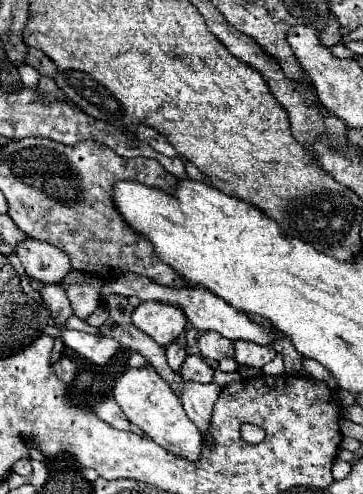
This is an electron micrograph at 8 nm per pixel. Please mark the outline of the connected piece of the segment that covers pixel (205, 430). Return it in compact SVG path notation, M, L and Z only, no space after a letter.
M183 382L183 408L187 416L193 420L193 424L199 428L199 432L205 438L205 446L211 446L209 442L209 422L213 404L219 398L221 388L217 384L197 384L197 382Z

